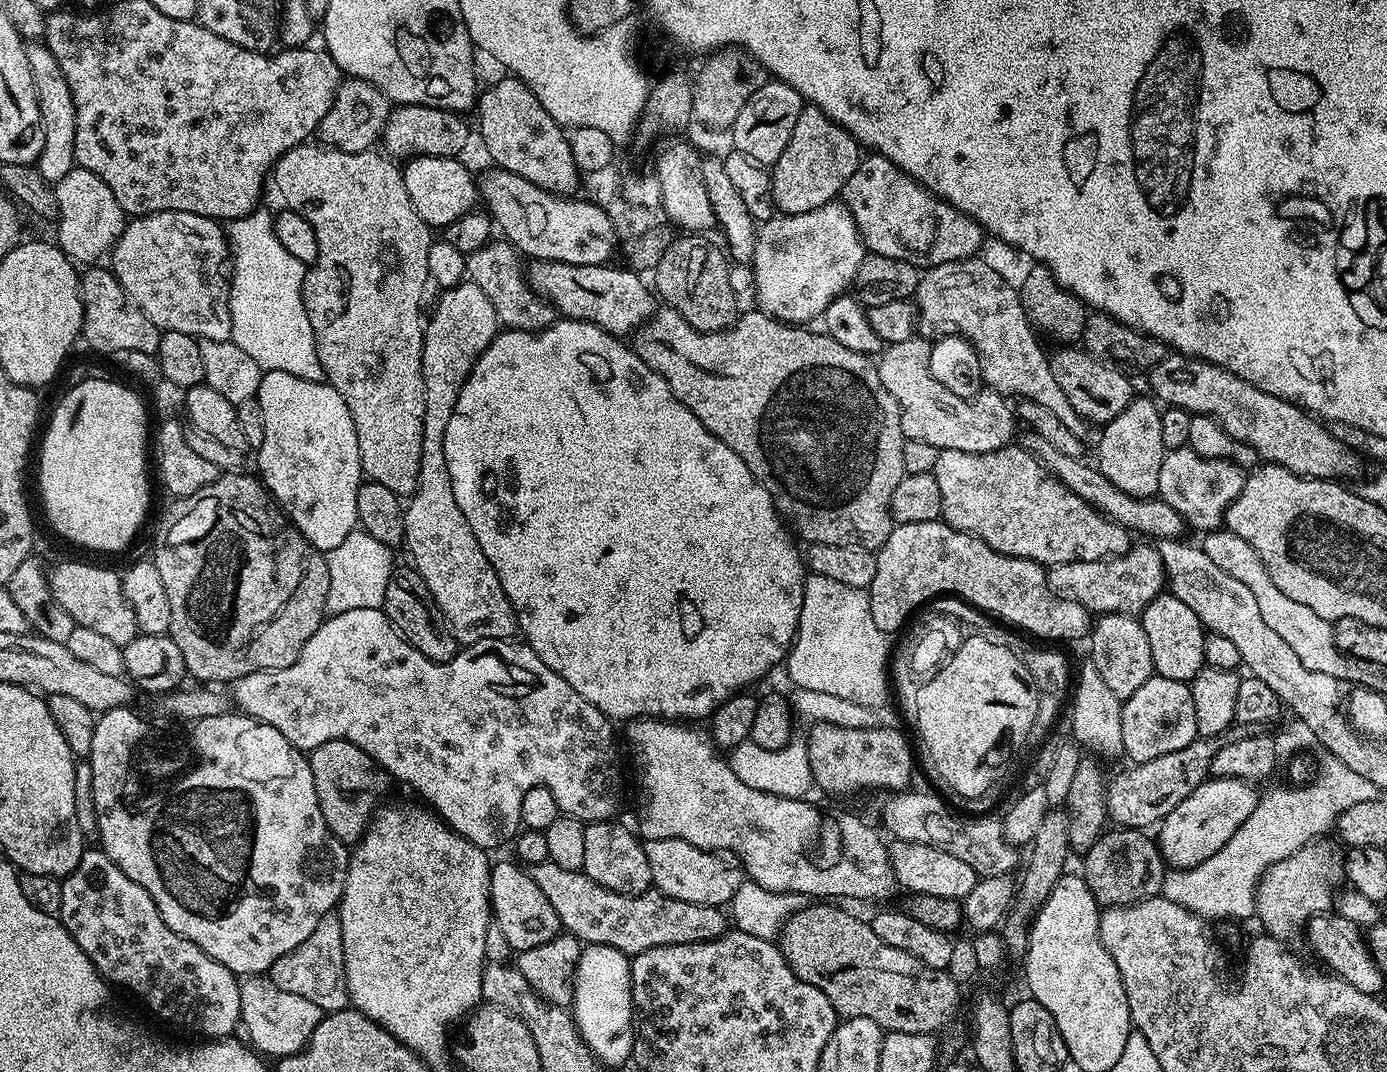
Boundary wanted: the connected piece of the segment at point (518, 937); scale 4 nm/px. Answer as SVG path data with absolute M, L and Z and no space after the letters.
M500 860L497 864L495 861L491 865L488 899L492 902L492 919L498 930L502 930L506 942L510 942L513 953L519 954L550 942L561 935L562 929L558 914L554 914L554 906L550 906L546 894L538 890L538 882L534 882L532 875L519 863L509 860Z

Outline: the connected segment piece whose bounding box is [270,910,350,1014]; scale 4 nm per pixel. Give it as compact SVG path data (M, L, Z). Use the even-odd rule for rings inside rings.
M339 911L322 914L322 922L314 926L310 938L306 938L302 946L290 950L290 954L282 954L282 958L272 964L270 979L274 986L278 986L278 990L286 994L298 994L298 998L308 998L320 1008L321 1013L341 1012L343 1008L349 1007Z

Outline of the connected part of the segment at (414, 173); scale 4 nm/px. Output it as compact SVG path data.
M413 156L403 165L406 194L410 194L410 202L414 210L418 210L418 218L433 230L443 230L447 224L477 207L478 180L475 175L472 177L471 170L462 161L454 156Z

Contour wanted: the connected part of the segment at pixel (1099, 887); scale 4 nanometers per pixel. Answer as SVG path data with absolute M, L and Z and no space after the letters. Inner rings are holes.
M1121 827L1119 830L1105 831L1090 846L1088 852L1083 853L1084 869L1082 875L1088 884L1088 889L1092 892L1092 897L1101 906L1111 906L1114 904L1136 904L1139 900L1146 900L1150 896L1159 896L1164 891L1164 856L1156 849L1156 844L1151 840L1147 831L1139 828Z

